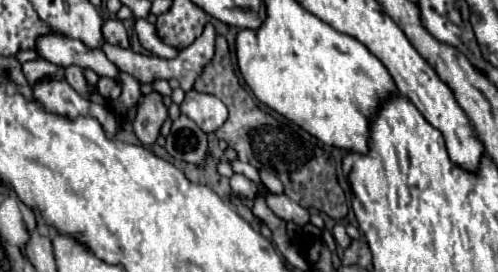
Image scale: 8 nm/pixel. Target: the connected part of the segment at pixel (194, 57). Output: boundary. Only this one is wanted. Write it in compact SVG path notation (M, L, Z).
M207 23L203 33L189 47L181 49L175 59L161 59L161 57L155 57L155 55L141 55L141 53L135 53L131 49L121 49L121 47L109 45L109 43L103 45L103 53L109 57L109 61L113 61L121 71L133 75L139 83L151 83L155 79L177 79L183 91L193 89L195 79L201 75L203 67L213 59L213 51L215 51L215 27L211 23Z

